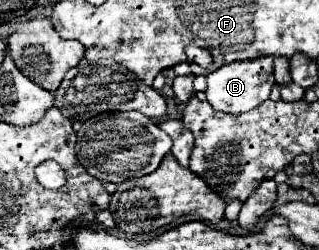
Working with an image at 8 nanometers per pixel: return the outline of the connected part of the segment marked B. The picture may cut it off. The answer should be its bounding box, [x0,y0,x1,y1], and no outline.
[206,57,274,113]

